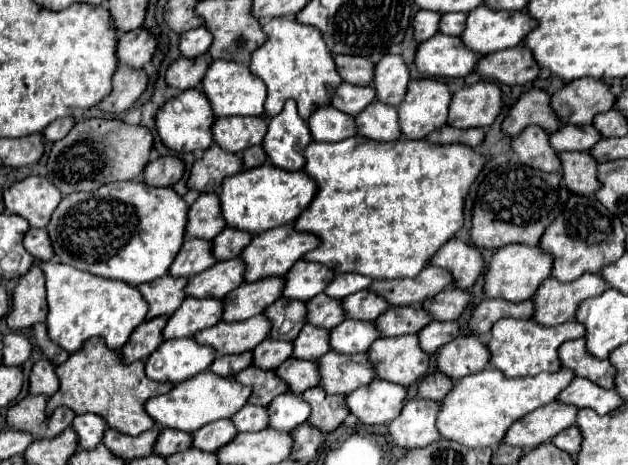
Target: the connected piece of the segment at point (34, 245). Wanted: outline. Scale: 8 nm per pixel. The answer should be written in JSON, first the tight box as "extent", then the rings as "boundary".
{"extent":[25,228,53,260],"boundary":[[[31,228],[25,236],[25,248],[37,258],[37,260],[51,260],[53,254],[53,246],[49,242],[49,234],[47,228]]]}

